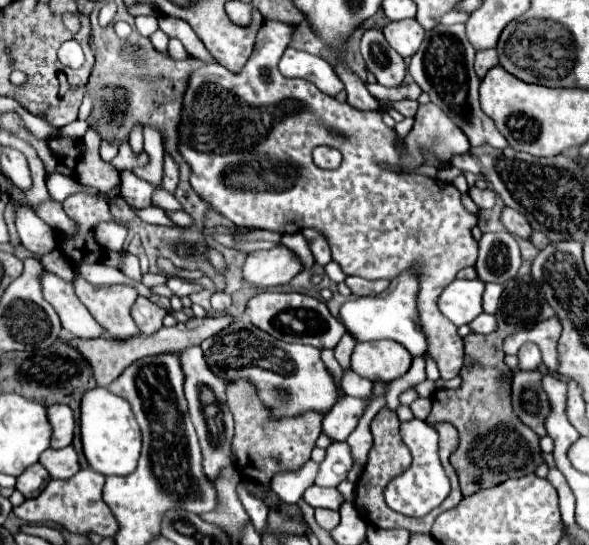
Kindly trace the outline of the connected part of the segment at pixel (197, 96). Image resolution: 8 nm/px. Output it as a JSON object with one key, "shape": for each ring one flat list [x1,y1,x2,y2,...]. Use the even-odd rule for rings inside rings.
{"shape":[[263,21,255,49,241,73,229,73,221,65,203,65,189,75,179,123,179,153,191,167,191,187,211,209,239,227,269,229,277,233,297,233,305,227,313,227,325,233,333,251,333,261,341,265,345,275,357,275,371,281,395,279,401,271,417,265,421,269,419,315,421,327,427,335,429,353,439,365,441,379,453,379,463,367,463,337,439,311,437,299,461,269,477,261,477,241,471,235,471,227,477,225,479,219,463,207,461,193,451,183,413,173,401,175,395,171,383,171,377,163,417,167,425,163,419,147,431,149,439,161,449,163,451,155,469,151,469,139,441,111,441,107,427,103,419,105,415,125,405,139,407,153,401,155,393,147,395,131,383,123,381,113,357,111,347,103,339,103,335,97,325,95,305,79,287,79,279,73,277,63,281,53,289,47,295,27,297,25,283,21],[327,129,337,129,345,137,335,137],[317,145,339,149,343,155,341,167,335,171,319,169,311,159,311,151]]}

